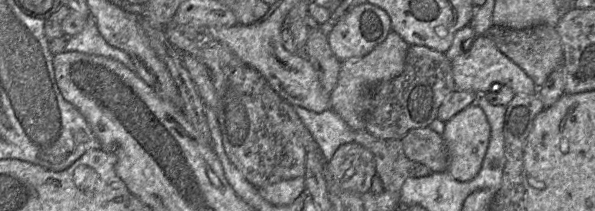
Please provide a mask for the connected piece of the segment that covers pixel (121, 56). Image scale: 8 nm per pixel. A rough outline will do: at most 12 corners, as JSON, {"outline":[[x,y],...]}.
{"outline":[[93,17],[64,52],[105,56],[135,71],[130,56],[108,44]]}

